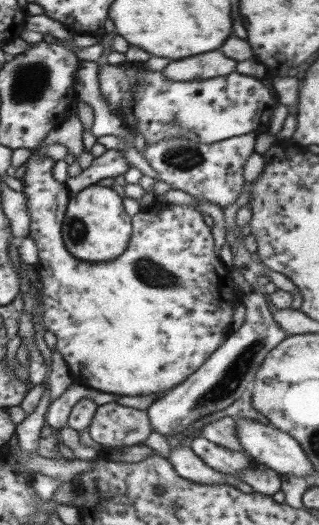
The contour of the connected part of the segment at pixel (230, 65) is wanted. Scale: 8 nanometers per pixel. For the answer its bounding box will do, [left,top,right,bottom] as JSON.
[161,50,236,82]

